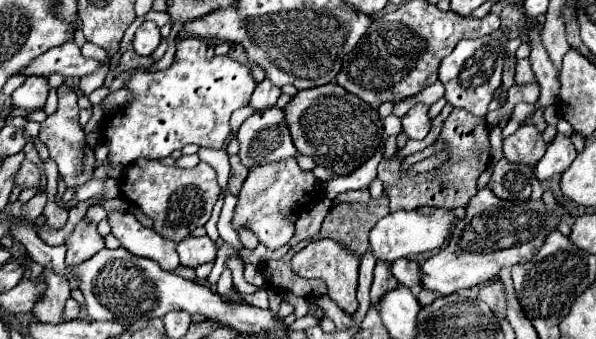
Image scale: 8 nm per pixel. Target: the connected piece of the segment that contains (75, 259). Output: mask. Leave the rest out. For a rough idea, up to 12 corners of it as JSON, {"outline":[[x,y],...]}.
{"outline":[[84,217],[64,241],[68,265],[104,249],[96,223]]}

